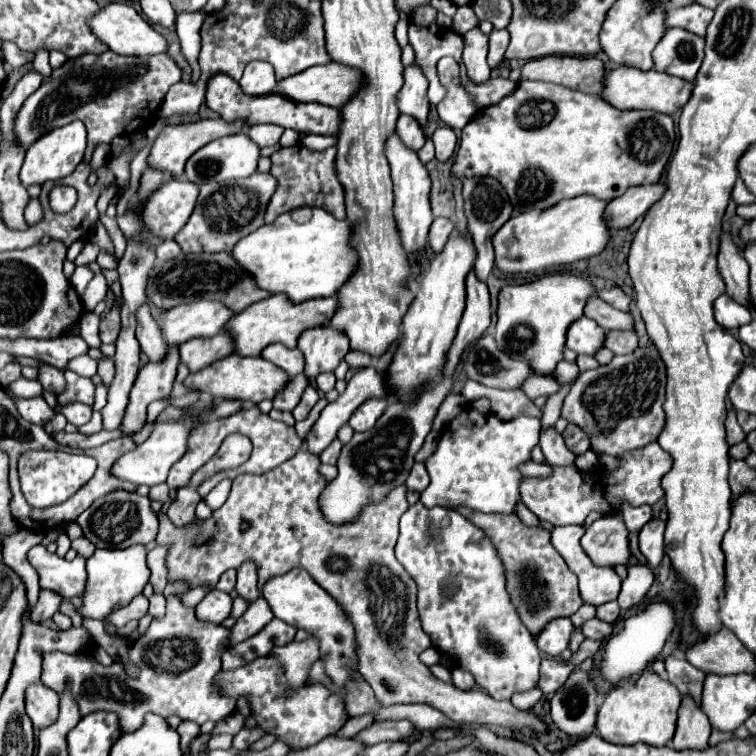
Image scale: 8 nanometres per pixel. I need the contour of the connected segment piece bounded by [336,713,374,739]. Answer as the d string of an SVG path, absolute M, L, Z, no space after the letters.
M360 715L360 717L352 717L352 719L348 719L338 731L336 731L336 737L354 737L360 729L364 729L364 727L368 727L368 725L372 725L372 721L374 721L374 715Z

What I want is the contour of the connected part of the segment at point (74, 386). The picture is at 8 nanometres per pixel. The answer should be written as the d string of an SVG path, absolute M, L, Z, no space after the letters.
M64 371L66 377L66 391L62 395L58 395L58 403L60 405L68 405L68 403L84 403L84 405L92 405L94 403L94 383L88 377L82 377L74 371Z

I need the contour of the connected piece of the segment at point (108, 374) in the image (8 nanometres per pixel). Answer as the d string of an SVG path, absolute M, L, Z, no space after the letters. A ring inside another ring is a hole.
M106 357L98 363L98 375L102 377L102 383L104 385L110 385L112 379L114 379L114 365L112 365L112 359Z

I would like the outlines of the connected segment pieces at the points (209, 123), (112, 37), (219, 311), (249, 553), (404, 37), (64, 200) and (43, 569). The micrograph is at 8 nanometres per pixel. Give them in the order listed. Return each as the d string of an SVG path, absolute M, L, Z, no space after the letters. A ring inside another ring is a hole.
M218 117L218 119L200 119L200 121L190 121L190 123L176 123L176 125L168 123L168 125L164 125L164 129L160 131L158 139L152 145L148 165L152 165L154 169L164 169L166 173L170 173L170 175L174 175L178 179L184 173L184 163L198 149L202 149L204 145L208 145L210 141L214 141L218 137L234 135L234 133L240 133L240 131L246 131L246 123L242 119L224 121L222 117Z
M110 3L106 7L100 9L100 13L92 19L90 23L92 31L96 33L96 37L100 41L104 41L110 51L118 53L118 55L132 55L132 57L154 57L160 53L168 51L168 41L156 33L136 11L134 7L126 5L126 3Z
M194 301L178 305L160 313L160 331L170 347L180 347L194 337L212 337L220 333L220 325L232 317L230 309L224 309L218 301Z
M300 449L296 457L288 459L284 465L262 473L262 475L238 475L232 481L232 491L226 503L212 513L210 519L198 519L196 525L188 525L188 529L174 529L166 515L158 515L160 533L156 543L172 545L166 565L168 579L186 579L190 589L197 585L215 587L219 577L225 570L238 569L246 559L252 559L258 565L258 591L262 591L264 583L272 577L288 573L294 567L306 569L316 583L320 583L332 597L344 607L350 615L352 625L356 629L356 641L360 643L360 673L370 683L378 703L382 707L390 707L396 703L426 703L438 711L442 711L454 723L464 725L498 725L510 731L530 729L534 733L546 733L546 721L534 711L520 711L510 701L498 701L490 697L486 691L470 689L462 691L450 683L436 679L426 665L420 663L418 655L432 647L432 639L424 633L420 625L420 613L416 607L416 583L408 575L408 571L394 557L394 547L398 541L398 521L402 513L408 509L406 503L406 487L400 485L392 489L382 501L368 503L360 511L360 515L344 525L328 523L320 509L320 495L328 485L328 479L320 473L320 461L310 459L314 453Z
M400 13L400 21L396 25L396 39L402 49L408 45L408 15L404 13Z
M56 185L56 187L50 191L48 199L50 199L52 211L64 215L64 213L72 211L72 207L76 205L78 193L76 193L74 187L68 187L68 185Z
M36 545L28 551L28 563L40 575L40 587L52 589L62 597L70 599L74 595L80 597L84 593L86 581L86 559L76 555L74 561L66 561L56 553L48 553L44 545Z

